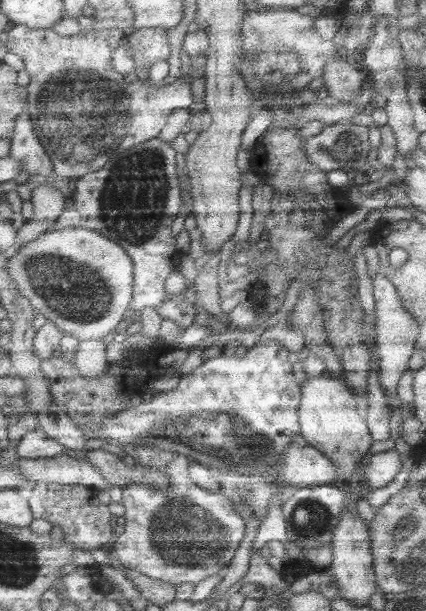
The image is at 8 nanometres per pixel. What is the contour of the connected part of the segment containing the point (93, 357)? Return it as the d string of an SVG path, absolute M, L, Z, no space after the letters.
M90 339L90 341L78 343L74 363L78 365L82 377L88 377L88 379L100 377L110 363L108 345L104 345L100 339Z

